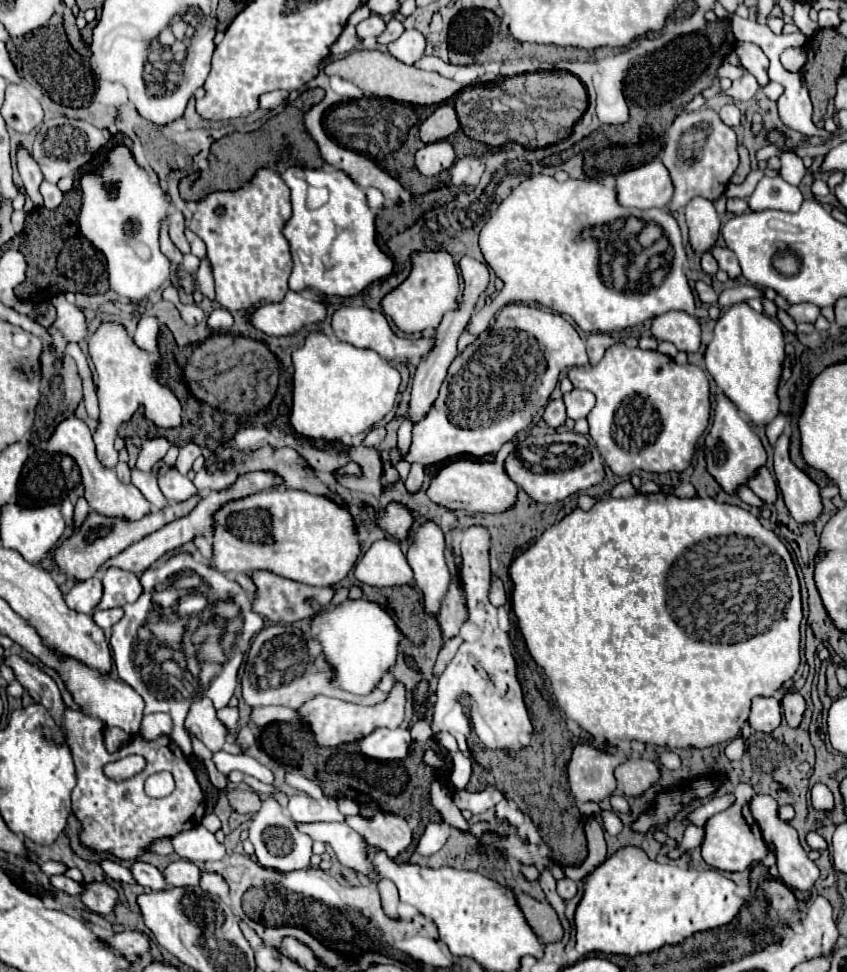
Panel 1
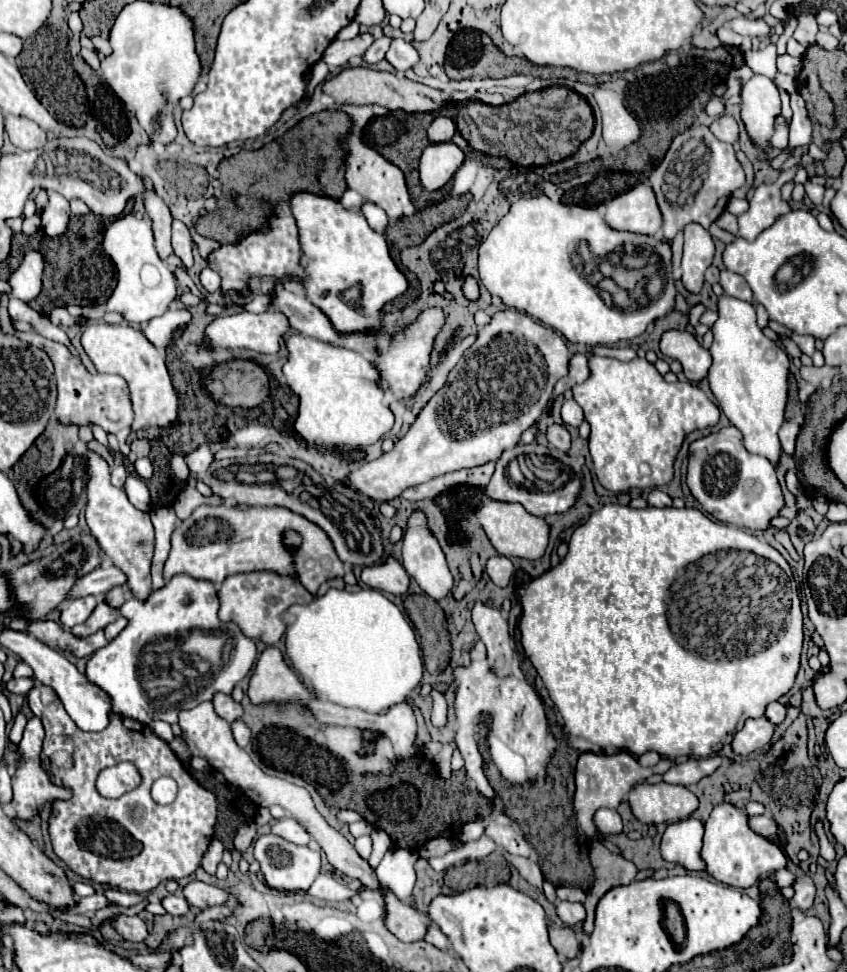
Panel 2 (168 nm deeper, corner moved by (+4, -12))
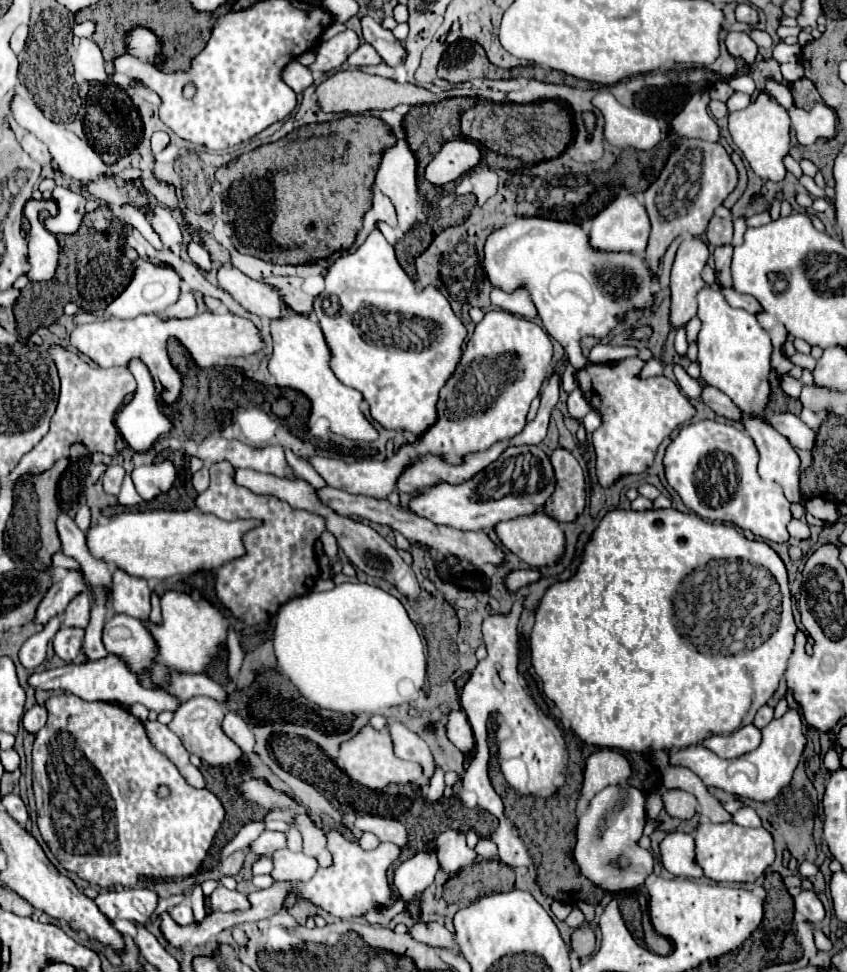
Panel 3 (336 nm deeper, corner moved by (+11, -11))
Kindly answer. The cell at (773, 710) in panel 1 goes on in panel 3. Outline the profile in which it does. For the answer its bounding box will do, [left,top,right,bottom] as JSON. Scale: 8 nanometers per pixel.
[703,724,761,758]

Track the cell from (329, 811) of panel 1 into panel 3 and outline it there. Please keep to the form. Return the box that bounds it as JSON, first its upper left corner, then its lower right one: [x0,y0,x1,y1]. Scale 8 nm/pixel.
[253,830,287,856]

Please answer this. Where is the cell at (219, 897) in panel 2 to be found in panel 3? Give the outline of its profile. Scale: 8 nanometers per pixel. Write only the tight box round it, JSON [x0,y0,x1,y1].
[207,886,249,912]

